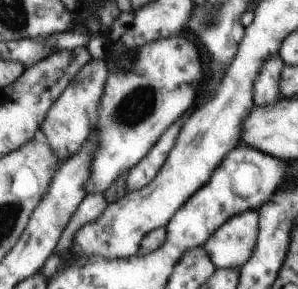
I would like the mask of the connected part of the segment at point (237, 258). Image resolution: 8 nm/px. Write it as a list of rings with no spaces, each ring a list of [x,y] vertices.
[[[241,212],[214,232],[205,242],[205,252],[216,269],[240,269],[251,258],[259,232],[257,232],[257,212]]]

